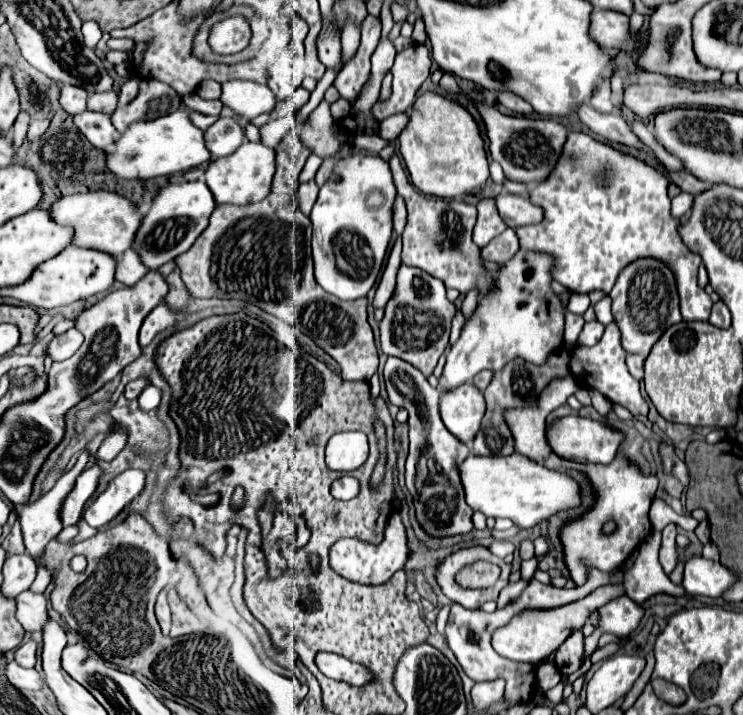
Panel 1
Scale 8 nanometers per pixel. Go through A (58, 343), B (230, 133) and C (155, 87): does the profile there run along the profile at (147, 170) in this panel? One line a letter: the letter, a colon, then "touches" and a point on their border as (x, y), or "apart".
A: apart
B: touches (206, 146)
C: touches (149, 119)

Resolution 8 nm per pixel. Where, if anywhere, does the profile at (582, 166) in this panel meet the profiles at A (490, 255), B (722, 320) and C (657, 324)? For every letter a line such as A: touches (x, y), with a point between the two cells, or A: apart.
A: touches (517, 238)
B: touches (709, 311)
C: touches (663, 266)

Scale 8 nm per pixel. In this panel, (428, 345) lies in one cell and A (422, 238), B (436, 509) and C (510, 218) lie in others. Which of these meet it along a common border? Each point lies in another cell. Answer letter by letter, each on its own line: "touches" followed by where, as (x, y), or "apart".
A: touches (426, 272)
B: touches (411, 364)
C: apart

